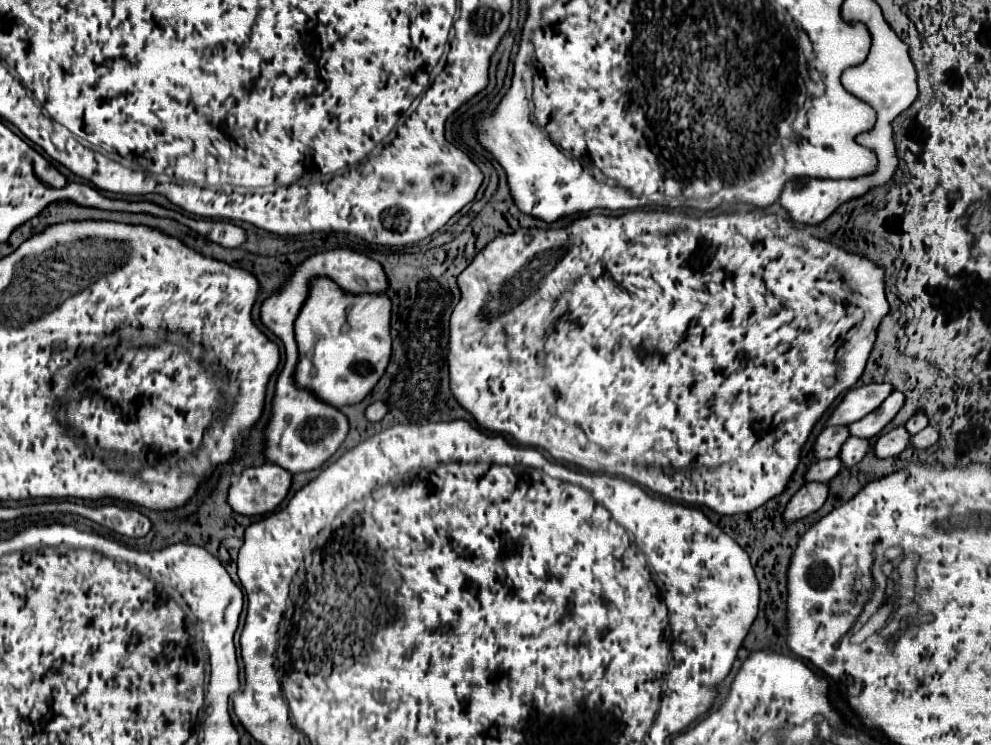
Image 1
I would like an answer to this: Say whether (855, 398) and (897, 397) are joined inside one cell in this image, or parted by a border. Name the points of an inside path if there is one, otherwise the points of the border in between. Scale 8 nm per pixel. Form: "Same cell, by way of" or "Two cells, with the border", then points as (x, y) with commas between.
Two cells, with the border (848, 426), (859, 421), (868, 413), (875, 411), (884, 402), (884, 399), (887, 399), (888, 395), (891, 395), (892, 391), (895, 390)

